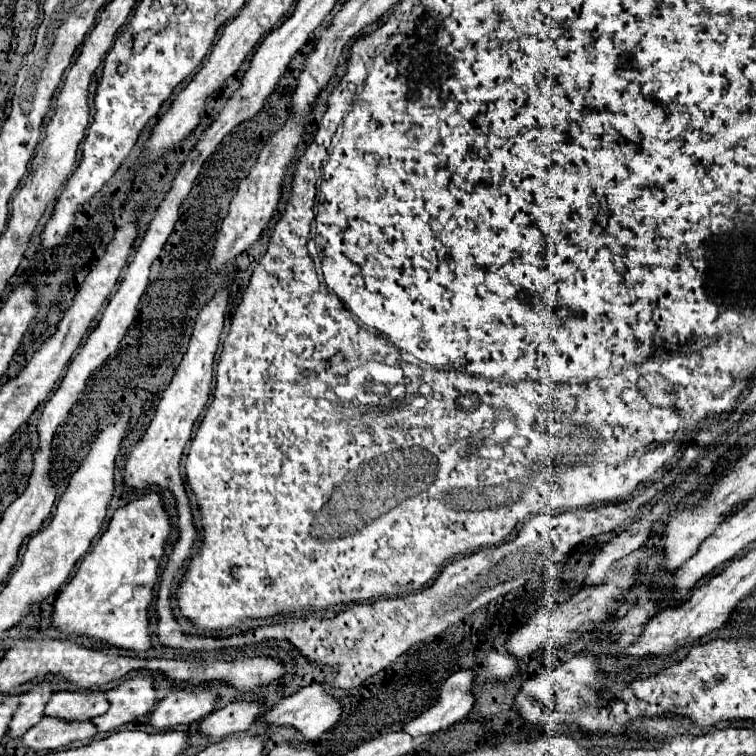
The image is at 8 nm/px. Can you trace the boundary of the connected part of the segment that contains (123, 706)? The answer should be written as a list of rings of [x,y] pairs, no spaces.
[[[136,677],[130,681],[120,683],[116,689],[110,691],[108,703],[110,709],[92,719],[98,733],[110,733],[122,725],[132,723],[132,719],[138,719],[154,709],[156,701],[156,689],[152,685],[150,677]]]

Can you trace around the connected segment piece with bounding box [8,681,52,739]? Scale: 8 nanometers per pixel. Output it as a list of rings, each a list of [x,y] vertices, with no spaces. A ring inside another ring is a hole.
[[[36,683],[30,693],[20,695],[20,707],[12,713],[12,719],[8,723],[8,737],[20,739],[28,727],[34,727],[44,713],[44,707],[52,695],[50,683]]]

